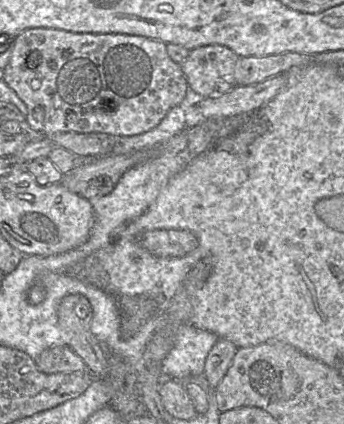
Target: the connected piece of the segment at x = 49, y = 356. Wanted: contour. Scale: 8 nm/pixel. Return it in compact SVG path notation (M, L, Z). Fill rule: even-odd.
M68 345L48 348L34 360L37 367L47 374L89 372L89 368L84 360Z

